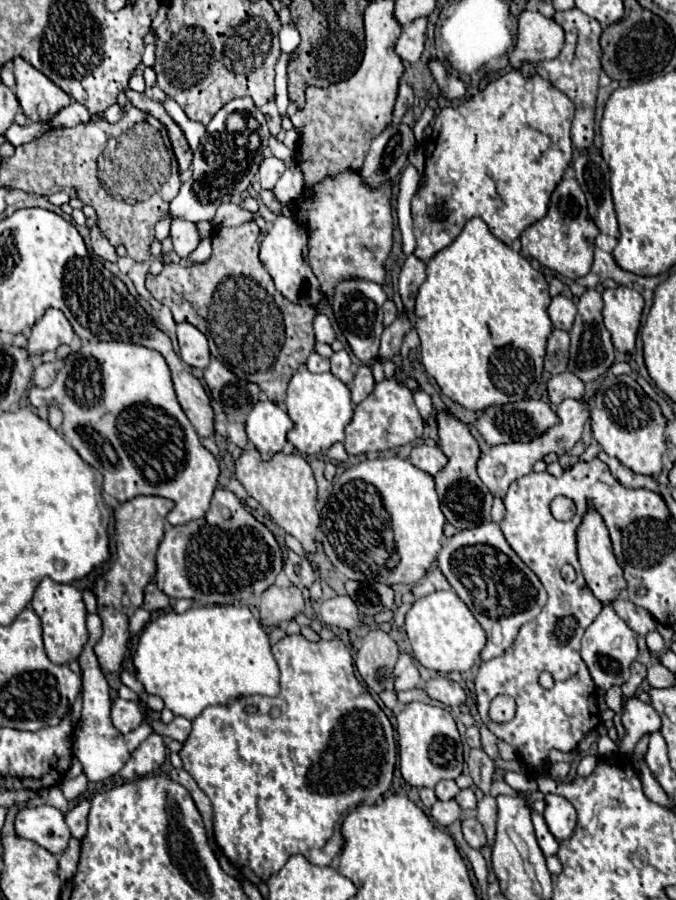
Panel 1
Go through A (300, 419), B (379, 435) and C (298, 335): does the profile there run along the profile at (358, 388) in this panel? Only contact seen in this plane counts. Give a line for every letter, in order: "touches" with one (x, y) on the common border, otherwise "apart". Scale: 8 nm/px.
A: touches (350, 395)
B: touches (366, 396)
C: apart

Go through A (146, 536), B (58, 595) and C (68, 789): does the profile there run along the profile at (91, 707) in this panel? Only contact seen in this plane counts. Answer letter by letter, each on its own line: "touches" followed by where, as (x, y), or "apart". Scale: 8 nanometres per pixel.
A: touches (96, 642)
B: touches (87, 636)
C: touches (86, 776)

